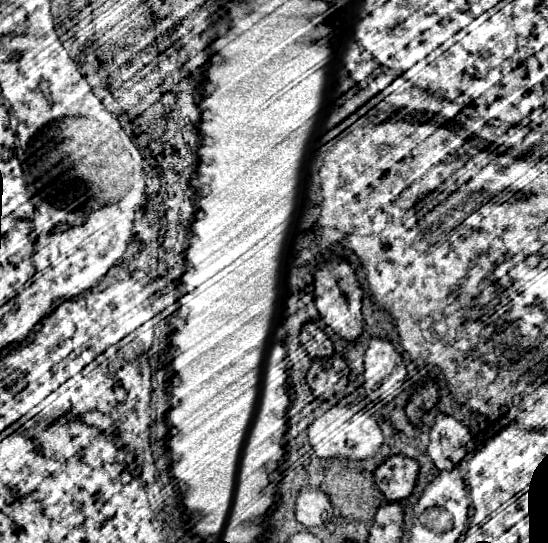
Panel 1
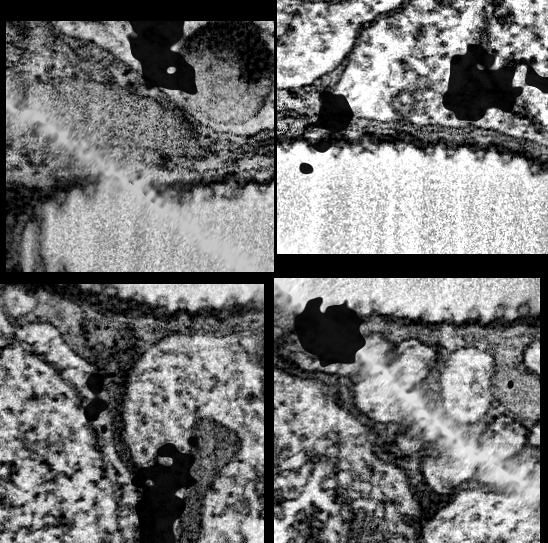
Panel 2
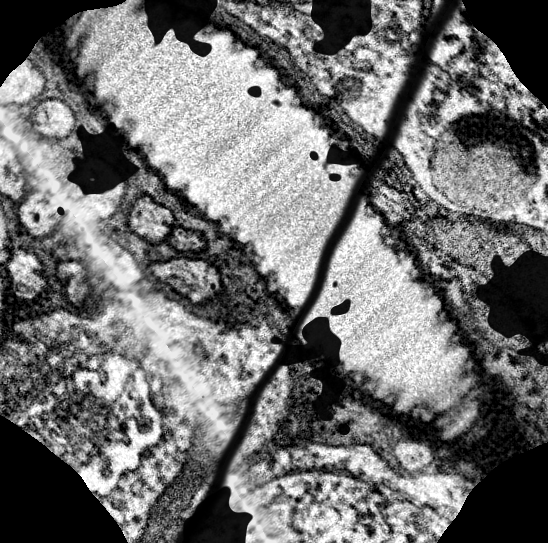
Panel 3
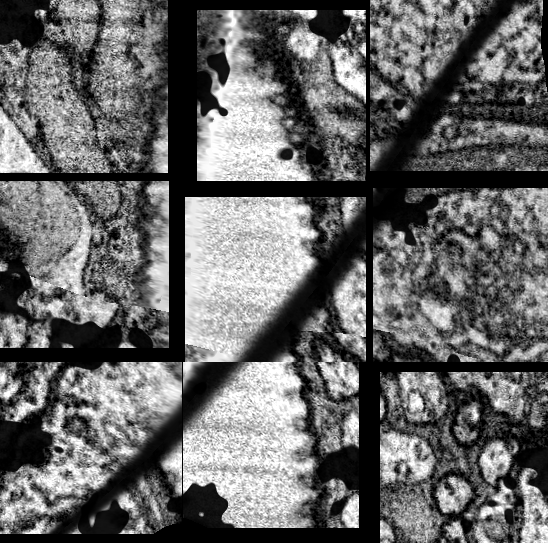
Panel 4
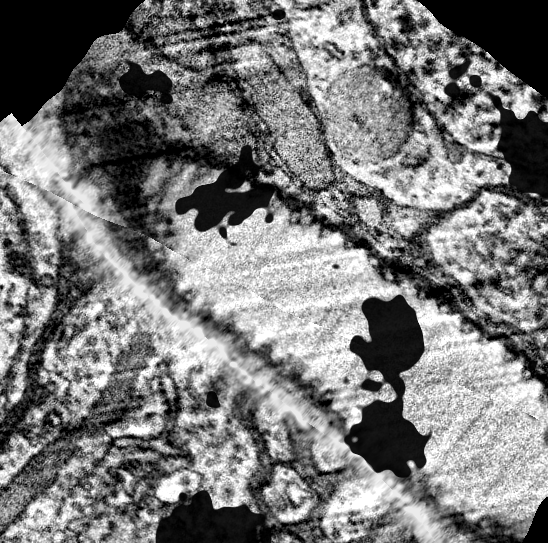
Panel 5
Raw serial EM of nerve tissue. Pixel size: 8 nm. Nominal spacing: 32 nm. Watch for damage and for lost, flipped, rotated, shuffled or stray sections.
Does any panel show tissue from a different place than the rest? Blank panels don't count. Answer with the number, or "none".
none

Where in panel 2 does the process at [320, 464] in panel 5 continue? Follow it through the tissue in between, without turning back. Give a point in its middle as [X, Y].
[409, 361]

